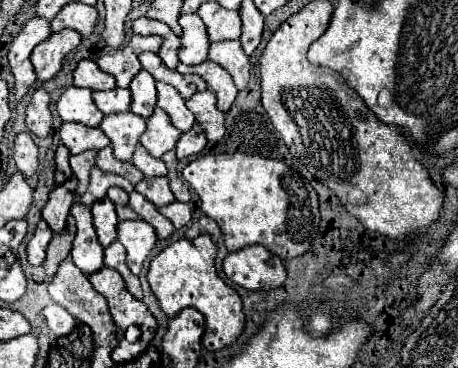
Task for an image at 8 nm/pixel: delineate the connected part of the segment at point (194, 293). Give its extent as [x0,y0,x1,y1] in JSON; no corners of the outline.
[147,234,245,350]

